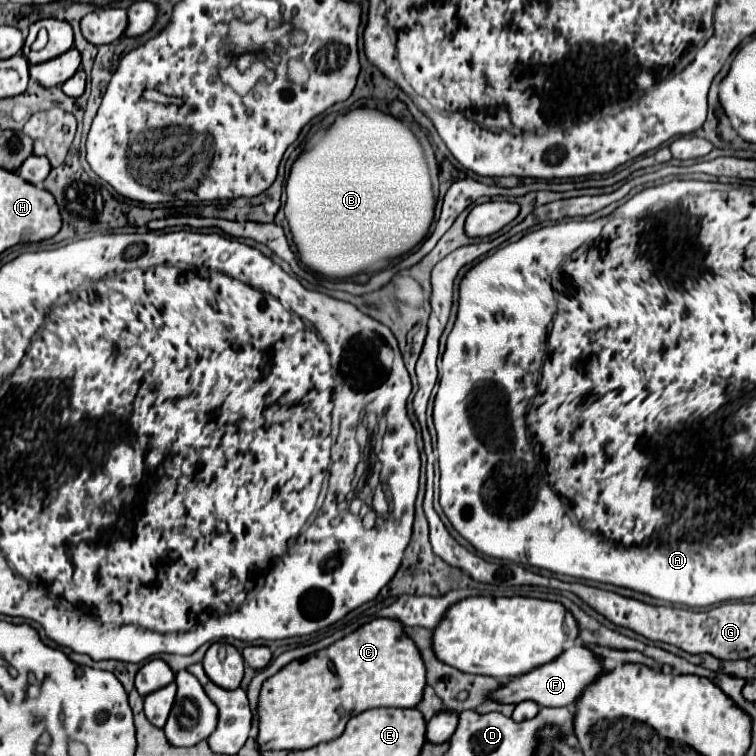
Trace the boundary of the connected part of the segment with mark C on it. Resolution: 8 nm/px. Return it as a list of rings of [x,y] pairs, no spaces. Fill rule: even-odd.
[[[373,619],[327,649],[291,661],[263,683],[259,749],[311,749],[337,739],[349,719],[367,709],[417,707],[423,699],[425,675],[419,649],[405,635],[403,625],[397,619]]]

